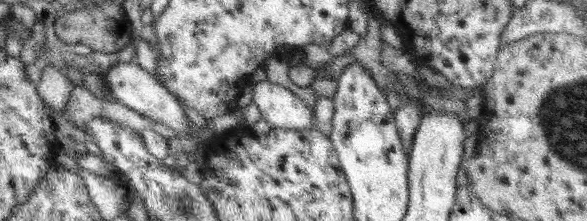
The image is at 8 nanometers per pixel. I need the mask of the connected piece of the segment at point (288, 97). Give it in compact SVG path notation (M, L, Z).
M265 80L255 83L254 87L252 104L259 108L262 119L273 127L297 130L315 128L314 112L285 85Z

